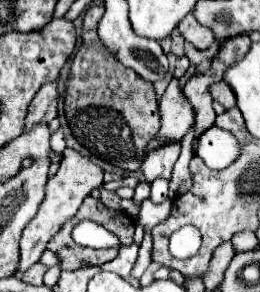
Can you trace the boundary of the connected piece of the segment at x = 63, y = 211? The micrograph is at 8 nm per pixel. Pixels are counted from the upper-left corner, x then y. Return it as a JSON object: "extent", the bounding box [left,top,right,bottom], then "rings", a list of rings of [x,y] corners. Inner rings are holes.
{"extent":[20,149,104,271],"rings":[[[64,149],[62,157],[64,159],[60,163],[58,173],[54,177],[50,177],[48,183],[46,183],[46,197],[40,203],[40,209],[38,209],[36,217],[22,231],[22,237],[20,237],[20,271],[26,271],[28,267],[32,267],[40,259],[40,255],[44,253],[48,241],[64,227],[64,221],[68,221],[76,215],[76,211],[80,209],[84,197],[88,197],[92,189],[102,185],[104,171],[98,165],[90,163],[86,157],[82,157],[74,149]]]}

